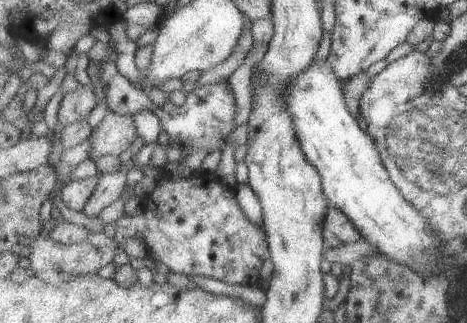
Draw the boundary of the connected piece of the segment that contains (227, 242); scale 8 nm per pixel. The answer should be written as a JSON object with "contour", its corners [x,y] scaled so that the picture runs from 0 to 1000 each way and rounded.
{"contour":[[[428,536],[420,545],[392,545],[392,551],[349,557],[345,570],[334,563],[334,576],[328,591],[308,616],[306,663],[293,663],[293,669],[276,669],[276,663],[266,659],[266,666],[261,666],[253,681],[246,681],[246,687],[223,693],[218,715],[225,718],[229,731],[238,731],[238,737],[246,743],[246,755],[251,755],[251,762],[270,737],[293,734],[304,740],[310,755],[317,814],[325,817],[332,805],[338,805],[347,817],[353,817],[353,824],[358,824],[366,842],[396,848],[405,858],[411,858],[413,851],[426,851],[443,861],[456,861],[490,882],[552,882],[557,867],[555,848],[559,848],[563,811],[578,799],[576,743],[572,743],[572,724],[567,724],[567,712],[563,712],[563,697],[550,700],[550,693],[542,693],[542,687],[529,675],[525,656],[516,650],[512,619],[507,619],[503,582],[495,582],[490,573],[482,573],[458,536]]]}

